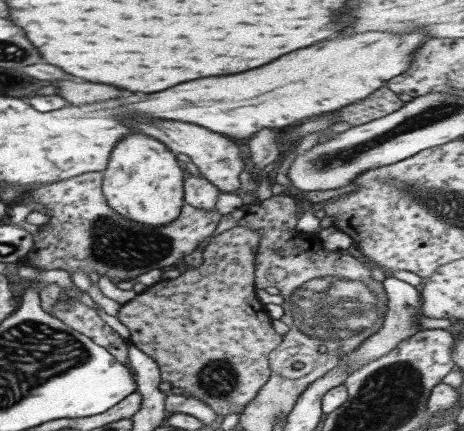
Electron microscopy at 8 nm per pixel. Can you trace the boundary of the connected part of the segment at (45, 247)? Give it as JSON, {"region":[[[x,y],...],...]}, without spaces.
{"region":[[[102,172],[85,173],[64,181],[44,184],[44,186],[28,192],[29,202],[48,210],[48,219],[46,223],[40,225],[40,230],[36,234],[31,235],[34,246],[30,248],[30,252],[24,256],[24,259],[16,264],[37,266],[41,270],[62,269],[68,273],[77,272],[77,270],[86,274],[96,272],[98,276],[106,276],[113,283],[121,280],[128,281],[148,270],[154,270],[154,268],[166,270],[168,267],[172,267],[174,262],[178,262],[190,254],[204,238],[208,238],[220,220],[220,214],[216,212],[216,209],[200,210],[183,203],[178,216],[167,225],[152,228],[148,225],[140,225],[122,218],[108,206],[101,192],[101,176]]]}

